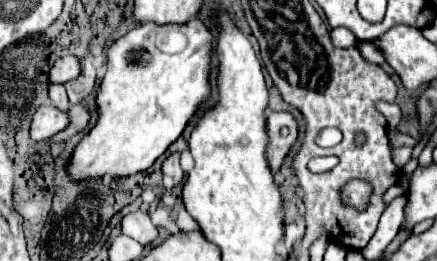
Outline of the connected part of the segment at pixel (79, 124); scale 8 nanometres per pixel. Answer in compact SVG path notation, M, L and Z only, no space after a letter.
M72 105L70 111L68 111L68 115L70 115L70 125L60 135L56 135L54 141L70 139L72 135L84 131L86 125L88 125L88 121L90 121L90 113L88 113L88 109L84 105Z

